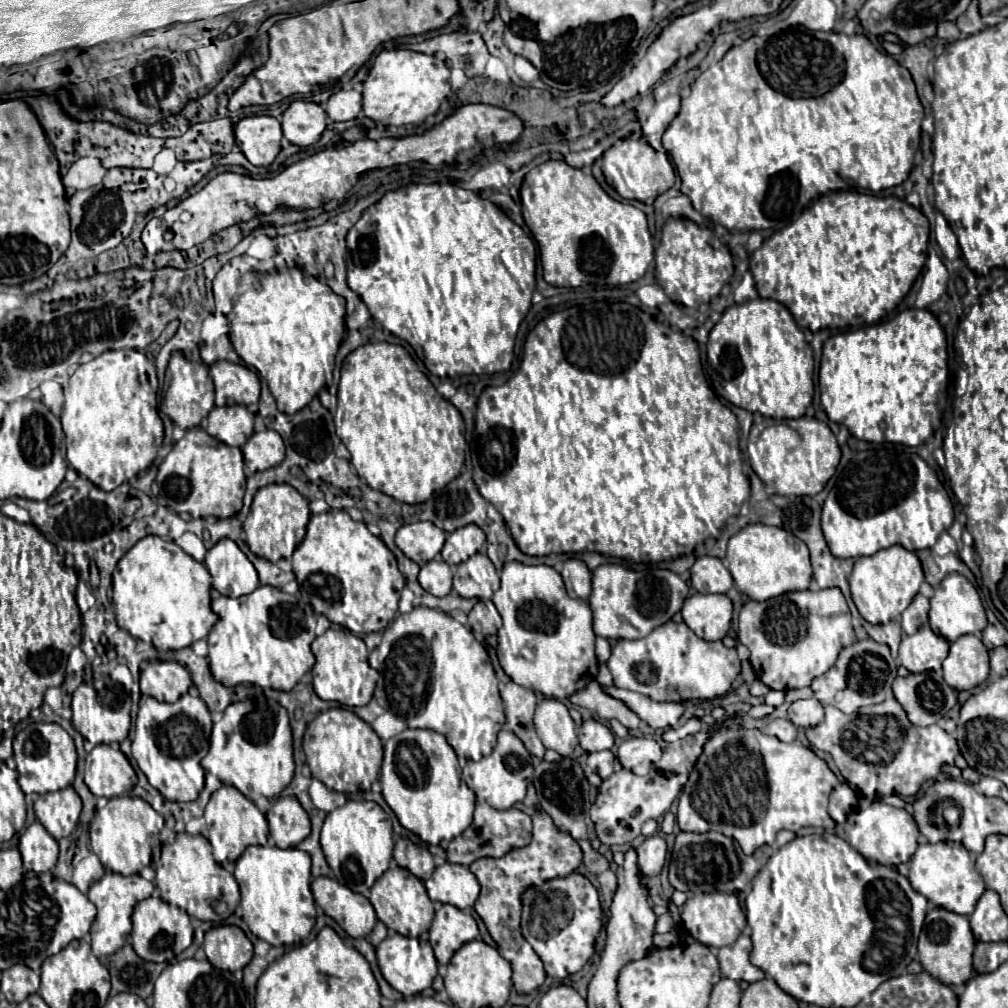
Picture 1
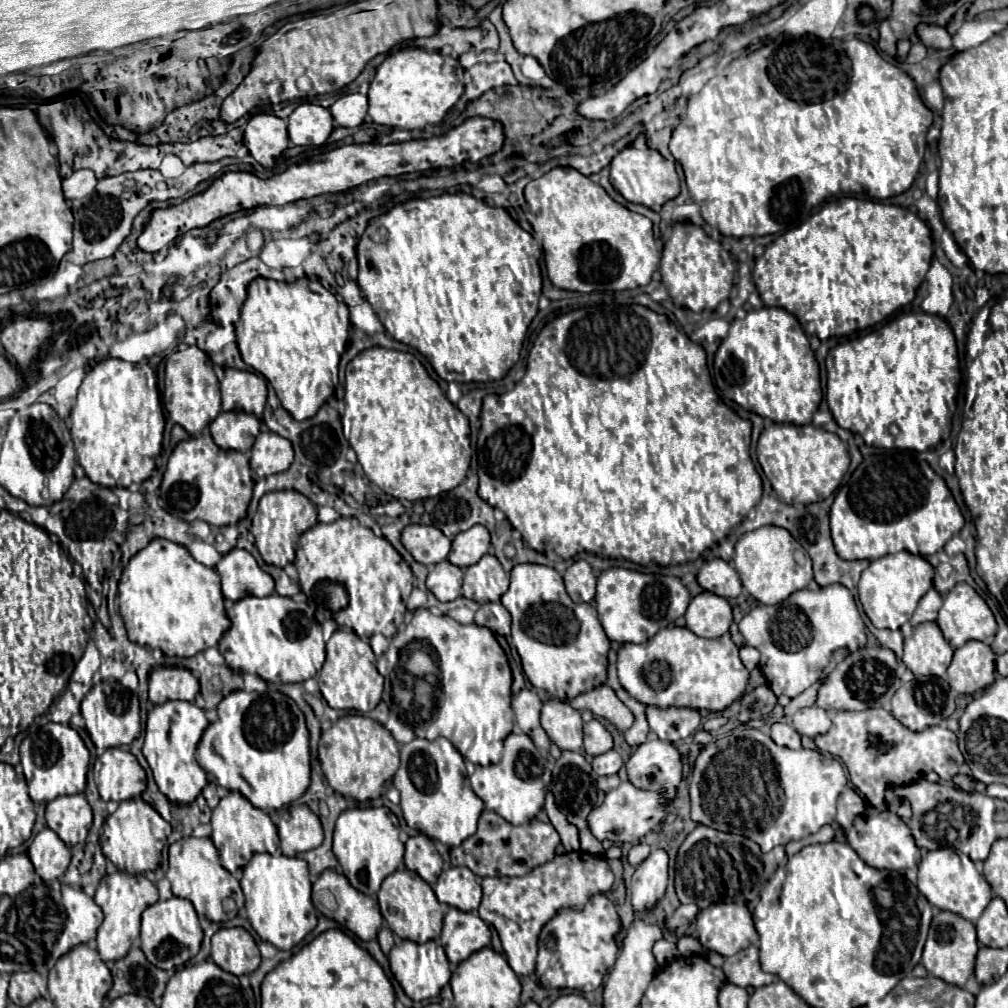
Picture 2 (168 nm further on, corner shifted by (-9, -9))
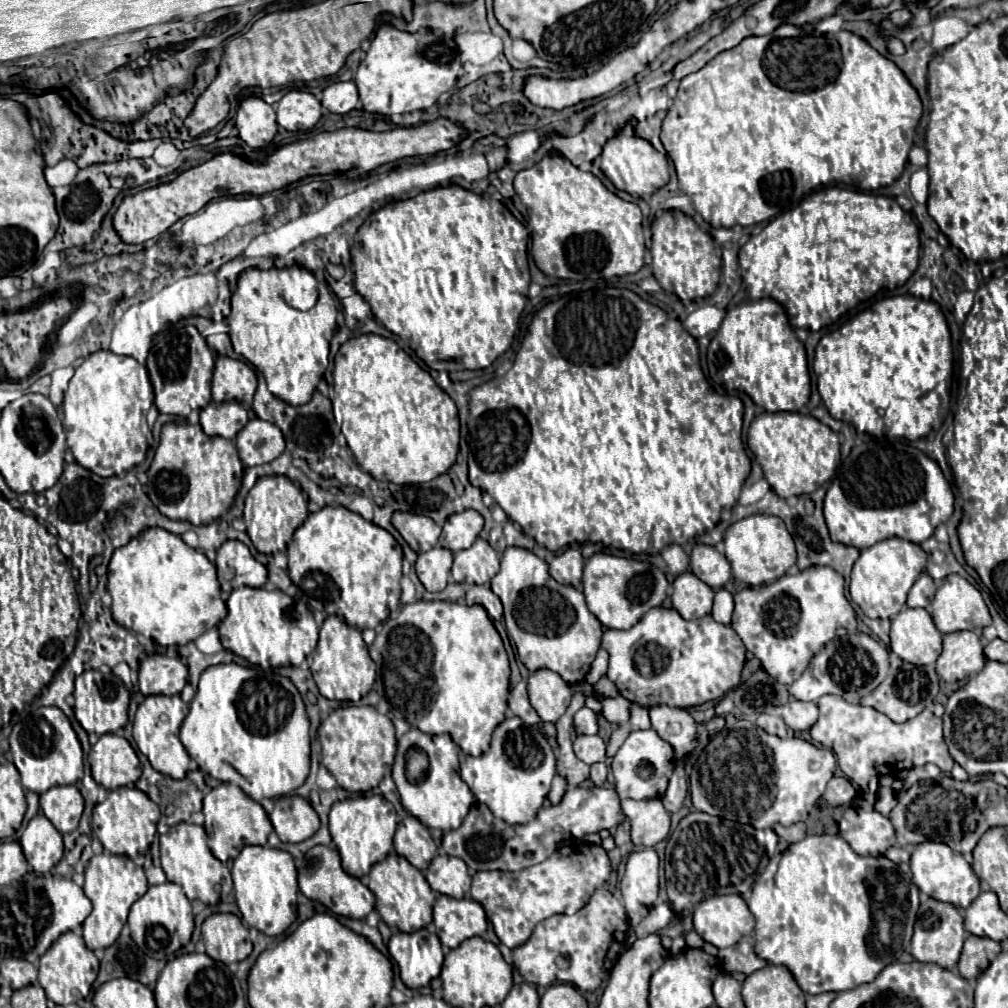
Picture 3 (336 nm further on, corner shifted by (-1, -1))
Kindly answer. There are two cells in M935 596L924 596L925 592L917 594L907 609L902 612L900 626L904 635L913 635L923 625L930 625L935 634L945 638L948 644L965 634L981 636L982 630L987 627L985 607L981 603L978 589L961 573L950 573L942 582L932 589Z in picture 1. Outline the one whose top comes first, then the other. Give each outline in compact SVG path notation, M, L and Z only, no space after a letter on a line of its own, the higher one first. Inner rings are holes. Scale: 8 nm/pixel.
M958 572L950 573L932 589L932 592L935 593L935 596L929 596L928 621L935 634L945 638L949 645L954 644L955 640L965 636L965 634L981 636L988 621L985 607L981 603L978 589L969 582L967 577Z
M925 592L917 594L907 609L902 612L900 626L904 635L913 635L923 625L928 625L928 611L930 610L929 596L924 596Z

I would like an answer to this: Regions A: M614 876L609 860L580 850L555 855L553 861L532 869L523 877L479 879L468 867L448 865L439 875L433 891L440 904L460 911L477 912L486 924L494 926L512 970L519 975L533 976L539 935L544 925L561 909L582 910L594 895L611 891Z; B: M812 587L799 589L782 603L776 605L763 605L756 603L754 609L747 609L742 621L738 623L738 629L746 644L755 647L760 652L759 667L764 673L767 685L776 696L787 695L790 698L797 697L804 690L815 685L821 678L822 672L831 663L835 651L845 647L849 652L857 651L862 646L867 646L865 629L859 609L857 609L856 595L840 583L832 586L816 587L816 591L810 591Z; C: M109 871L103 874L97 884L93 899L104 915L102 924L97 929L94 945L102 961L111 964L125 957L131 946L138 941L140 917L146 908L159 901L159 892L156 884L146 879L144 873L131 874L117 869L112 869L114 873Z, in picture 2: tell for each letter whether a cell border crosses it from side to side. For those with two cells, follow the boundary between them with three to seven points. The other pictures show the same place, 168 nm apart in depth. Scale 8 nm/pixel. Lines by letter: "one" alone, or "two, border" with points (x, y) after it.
A: two, border (480, 879), (481, 901), (477, 906), (477, 911)
B: one
C: one

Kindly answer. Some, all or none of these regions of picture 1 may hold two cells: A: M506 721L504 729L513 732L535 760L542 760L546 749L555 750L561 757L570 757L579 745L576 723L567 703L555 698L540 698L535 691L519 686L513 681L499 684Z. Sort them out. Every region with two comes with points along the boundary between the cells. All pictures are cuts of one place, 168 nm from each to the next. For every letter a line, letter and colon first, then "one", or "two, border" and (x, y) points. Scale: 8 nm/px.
A: two, border (539, 697), (534, 709), (533, 725), (541, 743), (546, 748)

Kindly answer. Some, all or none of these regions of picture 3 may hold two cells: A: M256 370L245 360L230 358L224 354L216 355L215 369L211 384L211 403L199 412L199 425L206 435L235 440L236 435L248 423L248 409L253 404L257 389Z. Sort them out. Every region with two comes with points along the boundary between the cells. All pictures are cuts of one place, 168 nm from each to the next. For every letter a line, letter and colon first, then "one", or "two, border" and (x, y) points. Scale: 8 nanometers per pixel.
A: two, border (211, 402), (220, 403), (222, 401), (235, 400), (247, 409)

